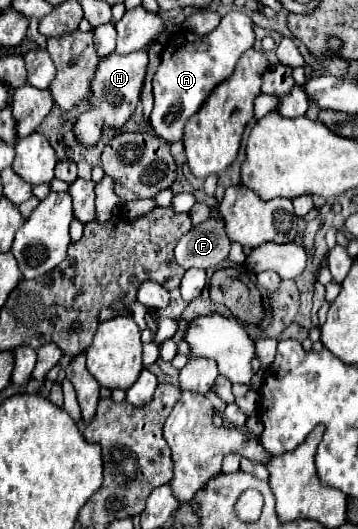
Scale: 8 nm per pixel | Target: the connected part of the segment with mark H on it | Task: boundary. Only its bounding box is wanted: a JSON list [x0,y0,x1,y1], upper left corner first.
[73,49,147,149]

